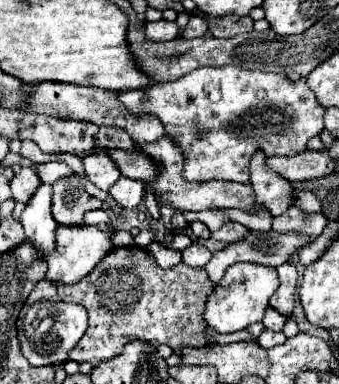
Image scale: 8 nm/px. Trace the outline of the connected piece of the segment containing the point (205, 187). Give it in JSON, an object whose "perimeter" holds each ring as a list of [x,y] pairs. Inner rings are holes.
{"perimeter":[[[162,139],[158,143],[150,145],[138,145],[142,151],[146,151],[152,159],[158,159],[156,163],[160,165],[160,175],[156,181],[146,183],[146,187],[152,187],[156,193],[156,199],[162,203],[168,203],[176,209],[182,211],[204,211],[204,209],[242,209],[242,211],[260,211],[262,205],[254,197],[254,189],[250,183],[232,183],[232,181],[202,181],[202,183],[190,183],[184,179],[184,157],[180,149],[174,147],[168,139]]]}

